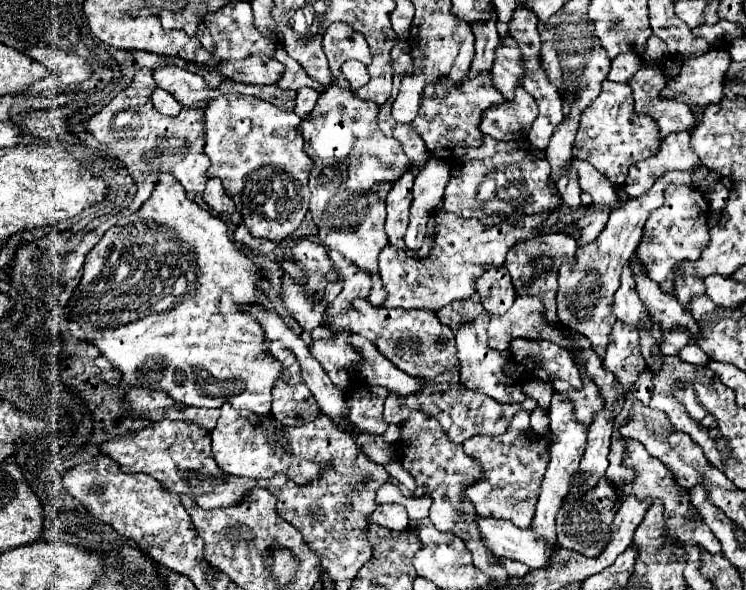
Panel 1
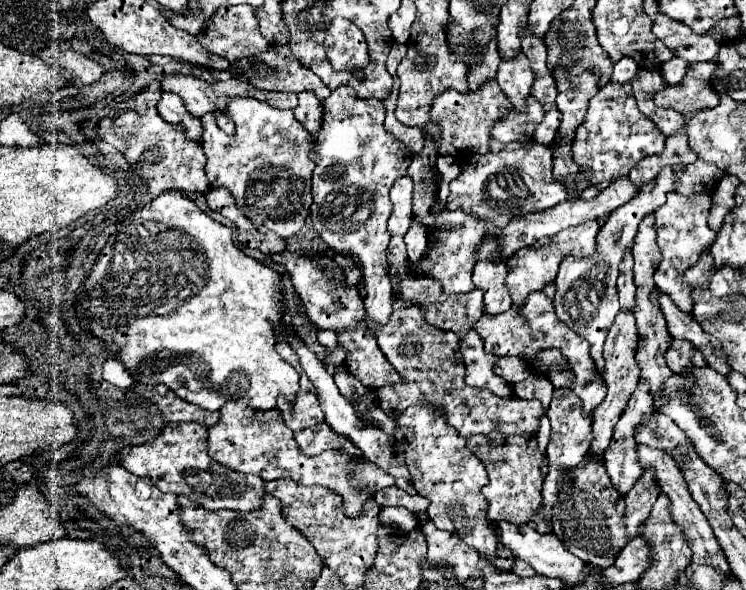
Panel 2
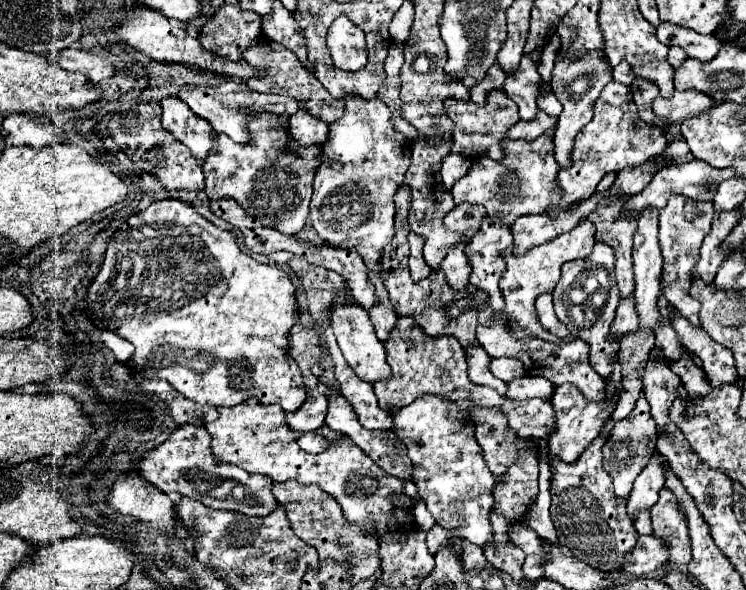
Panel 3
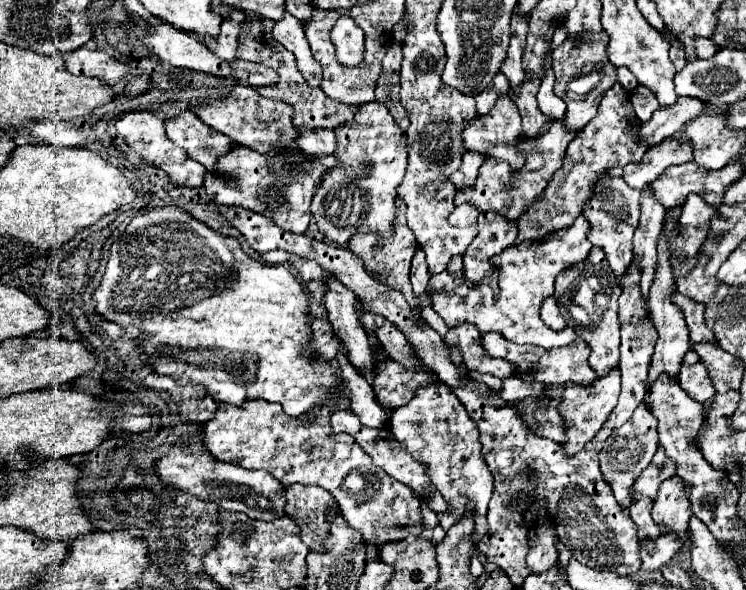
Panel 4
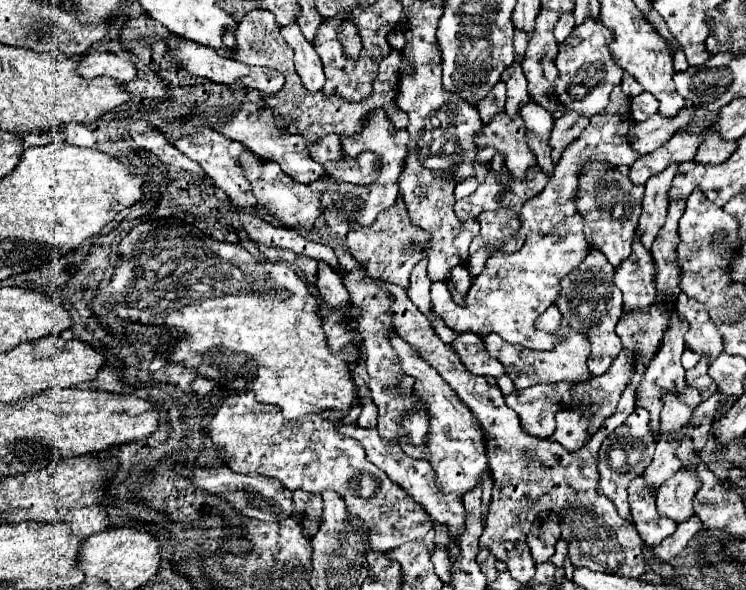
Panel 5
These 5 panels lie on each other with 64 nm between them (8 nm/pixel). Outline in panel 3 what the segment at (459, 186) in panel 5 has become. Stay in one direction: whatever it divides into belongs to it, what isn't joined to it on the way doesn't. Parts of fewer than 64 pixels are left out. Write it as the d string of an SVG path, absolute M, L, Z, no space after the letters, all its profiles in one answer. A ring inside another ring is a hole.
M450 154L442 160L442 168L440 168L440 176L442 176L442 182L444 182L444 188L450 190L452 184L464 176L468 172L468 168L472 165L473 158L470 156L460 156L460 154Z

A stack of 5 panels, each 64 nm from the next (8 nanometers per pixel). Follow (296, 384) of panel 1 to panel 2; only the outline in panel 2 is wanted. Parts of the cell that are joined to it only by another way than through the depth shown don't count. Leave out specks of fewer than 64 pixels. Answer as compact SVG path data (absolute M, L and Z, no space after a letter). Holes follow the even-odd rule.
M280 340L278 344L276 344L276 352L284 358L284 360L288 360L288 364L292 364L294 368L296 368L296 362L298 362L298 356L296 356L296 352L290 348L290 344L288 342L284 342L284 340ZM300 372L300 396L296 396L294 402L284 400L280 396L276 410L280 412L284 424L292 430L302 430L324 420L324 412L320 408L316 390L304 372Z

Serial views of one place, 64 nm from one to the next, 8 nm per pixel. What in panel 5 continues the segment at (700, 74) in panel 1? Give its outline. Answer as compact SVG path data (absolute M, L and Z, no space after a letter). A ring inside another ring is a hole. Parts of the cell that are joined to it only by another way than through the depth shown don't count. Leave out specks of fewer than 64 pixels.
M686 104L684 108L680 108L680 116L672 116L672 120L668 120L666 116L654 114L646 122L632 126L628 132L628 140L634 146L634 150L638 150L640 154L648 154L660 148L660 144L668 142L672 134L684 130L694 116L696 116L694 104Z

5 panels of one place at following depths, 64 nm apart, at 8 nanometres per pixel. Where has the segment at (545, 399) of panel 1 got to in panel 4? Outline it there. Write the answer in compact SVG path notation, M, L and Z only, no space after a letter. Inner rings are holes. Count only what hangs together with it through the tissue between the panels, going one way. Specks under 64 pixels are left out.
M518 376L504 380L504 388L500 390L500 398L508 404L520 402L528 396L546 396L548 386L542 382L522 382Z

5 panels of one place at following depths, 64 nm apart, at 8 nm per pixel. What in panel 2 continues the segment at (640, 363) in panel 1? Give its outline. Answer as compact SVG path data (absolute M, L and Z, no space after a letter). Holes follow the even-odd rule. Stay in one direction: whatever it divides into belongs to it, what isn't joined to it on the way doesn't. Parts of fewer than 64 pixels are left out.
M620 312L614 320L614 324L610 326L608 330L608 338L606 338L606 344L604 344L604 360L606 360L606 366L604 366L604 372L602 378L608 386L608 394L604 398L604 402L592 412L592 444L590 444L590 458L596 458L600 462L604 462L604 452L612 440L612 428L616 426L616 420L620 418L622 410L626 408L638 380L640 380L640 364L636 364L636 340L638 340L638 330L636 330L636 322L634 322L634 316L632 312Z

